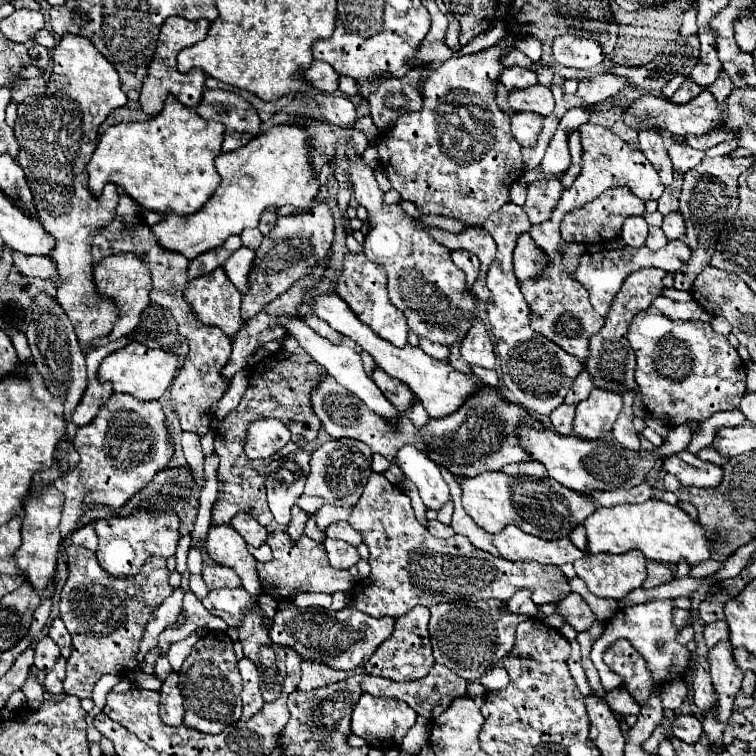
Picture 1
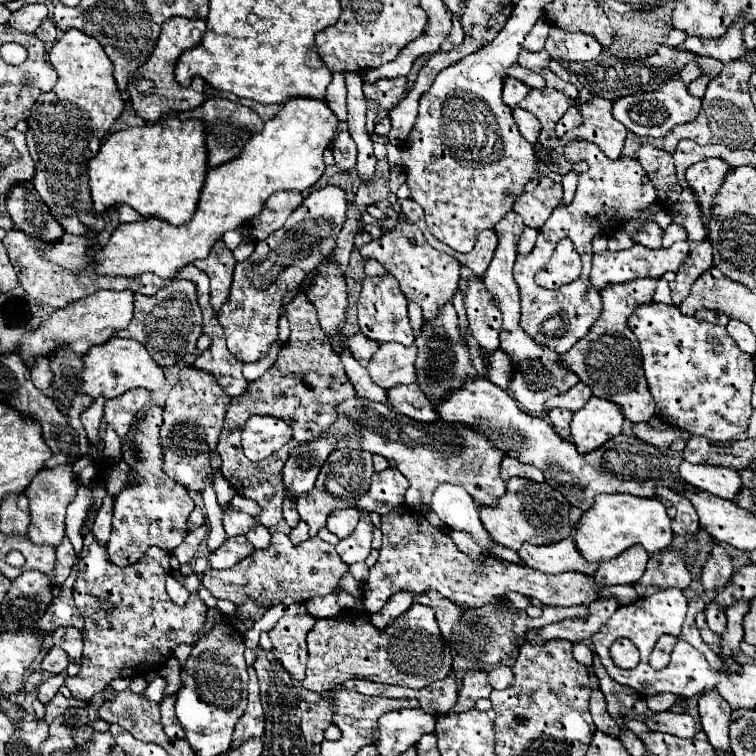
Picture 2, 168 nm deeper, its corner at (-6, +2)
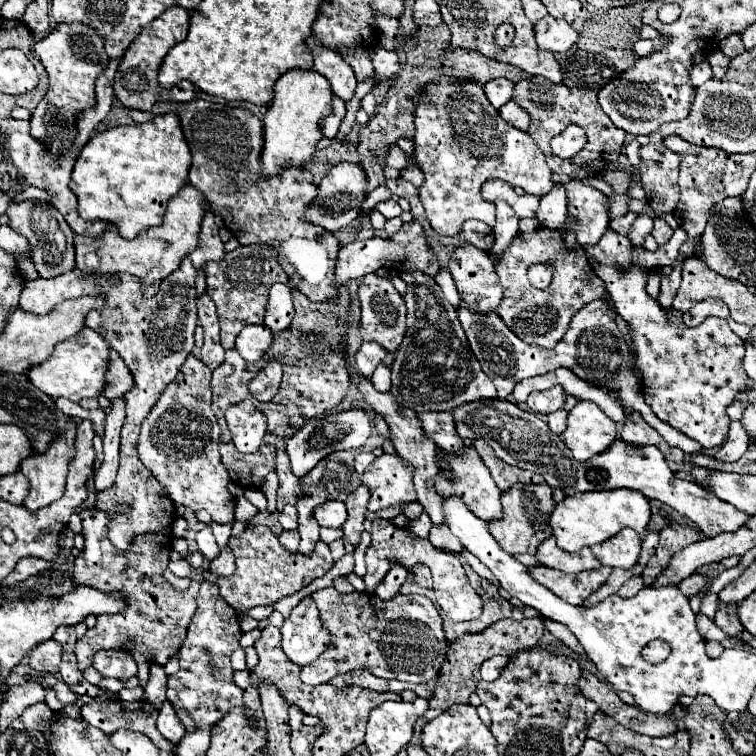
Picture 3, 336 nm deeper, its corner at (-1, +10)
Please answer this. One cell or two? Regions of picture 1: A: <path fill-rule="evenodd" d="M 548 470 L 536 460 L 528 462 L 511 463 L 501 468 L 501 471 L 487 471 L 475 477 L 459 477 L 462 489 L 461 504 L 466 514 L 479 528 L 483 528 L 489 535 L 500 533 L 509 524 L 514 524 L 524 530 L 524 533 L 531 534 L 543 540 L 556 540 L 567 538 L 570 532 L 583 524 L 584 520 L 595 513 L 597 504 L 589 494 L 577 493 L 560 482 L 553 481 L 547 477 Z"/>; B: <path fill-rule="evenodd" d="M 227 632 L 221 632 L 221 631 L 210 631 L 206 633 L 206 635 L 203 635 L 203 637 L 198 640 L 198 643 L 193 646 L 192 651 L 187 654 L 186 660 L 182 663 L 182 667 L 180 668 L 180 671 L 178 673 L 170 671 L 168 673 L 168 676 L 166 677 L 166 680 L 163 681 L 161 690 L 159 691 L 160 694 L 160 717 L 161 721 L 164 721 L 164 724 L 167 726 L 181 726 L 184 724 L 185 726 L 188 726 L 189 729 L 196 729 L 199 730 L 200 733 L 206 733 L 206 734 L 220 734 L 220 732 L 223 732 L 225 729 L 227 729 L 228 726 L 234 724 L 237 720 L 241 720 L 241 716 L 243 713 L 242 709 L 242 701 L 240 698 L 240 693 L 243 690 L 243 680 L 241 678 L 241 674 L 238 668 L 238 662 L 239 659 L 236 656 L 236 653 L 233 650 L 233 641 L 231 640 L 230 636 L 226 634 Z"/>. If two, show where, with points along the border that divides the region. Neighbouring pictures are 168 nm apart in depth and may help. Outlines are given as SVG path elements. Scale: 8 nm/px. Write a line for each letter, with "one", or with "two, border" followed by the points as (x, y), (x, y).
A: two, border (500, 471), (513, 476), (543, 479), (546, 477)
B: two, border (178, 673), (178, 688), (184, 710), (183, 723)

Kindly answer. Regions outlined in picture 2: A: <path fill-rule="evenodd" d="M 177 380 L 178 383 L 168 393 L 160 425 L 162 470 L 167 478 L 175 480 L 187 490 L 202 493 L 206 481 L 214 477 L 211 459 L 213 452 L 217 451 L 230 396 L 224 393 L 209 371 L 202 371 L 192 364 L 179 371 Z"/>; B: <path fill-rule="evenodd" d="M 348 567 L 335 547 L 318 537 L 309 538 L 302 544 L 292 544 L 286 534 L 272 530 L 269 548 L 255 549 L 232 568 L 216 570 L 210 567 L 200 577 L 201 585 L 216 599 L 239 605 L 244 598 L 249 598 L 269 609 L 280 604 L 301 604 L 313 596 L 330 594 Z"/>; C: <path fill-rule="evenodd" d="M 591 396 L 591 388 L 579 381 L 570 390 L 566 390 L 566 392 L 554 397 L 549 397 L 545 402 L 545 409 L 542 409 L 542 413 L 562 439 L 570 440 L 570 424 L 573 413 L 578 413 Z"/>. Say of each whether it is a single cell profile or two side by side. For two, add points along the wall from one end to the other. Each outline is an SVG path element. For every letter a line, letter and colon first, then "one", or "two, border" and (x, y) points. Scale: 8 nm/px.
A: one
B: one
C: two, border (572, 413), (568, 409), (555, 407), (545, 415)

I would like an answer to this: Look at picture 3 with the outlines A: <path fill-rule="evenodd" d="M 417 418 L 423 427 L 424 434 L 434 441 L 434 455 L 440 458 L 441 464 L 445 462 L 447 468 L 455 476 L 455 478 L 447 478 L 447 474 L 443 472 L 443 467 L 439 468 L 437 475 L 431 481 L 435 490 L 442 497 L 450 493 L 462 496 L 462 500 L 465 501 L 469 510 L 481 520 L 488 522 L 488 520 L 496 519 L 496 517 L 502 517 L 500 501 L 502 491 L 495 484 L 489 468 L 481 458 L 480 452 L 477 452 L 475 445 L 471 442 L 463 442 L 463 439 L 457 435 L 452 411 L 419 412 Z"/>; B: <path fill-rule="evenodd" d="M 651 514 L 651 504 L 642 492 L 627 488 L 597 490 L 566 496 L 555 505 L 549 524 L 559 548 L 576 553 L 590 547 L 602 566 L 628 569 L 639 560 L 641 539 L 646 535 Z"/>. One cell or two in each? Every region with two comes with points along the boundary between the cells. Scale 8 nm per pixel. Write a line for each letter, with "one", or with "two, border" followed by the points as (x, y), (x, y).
A: two, border (463, 442), (459, 449), (453, 451), (447, 451), (438, 445), (435, 446)
B: two, border (641, 537), (632, 529), (623, 528), (618, 533), (600, 543), (594, 543), (590, 547)

